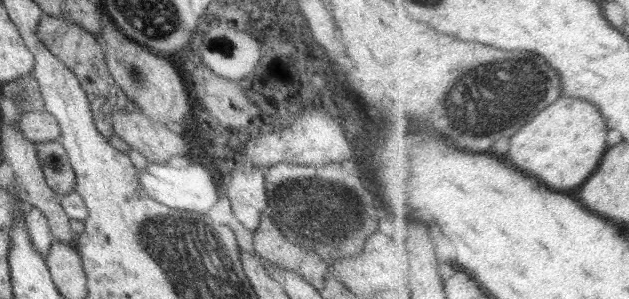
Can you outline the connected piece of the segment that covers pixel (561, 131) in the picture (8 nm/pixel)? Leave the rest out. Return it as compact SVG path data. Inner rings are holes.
M561 98L555 106L549 106L531 126L525 126L515 134L512 147L505 159L511 166L523 172L531 172L541 178L553 190L569 190L585 184L606 157L609 150L609 121L589 100Z

